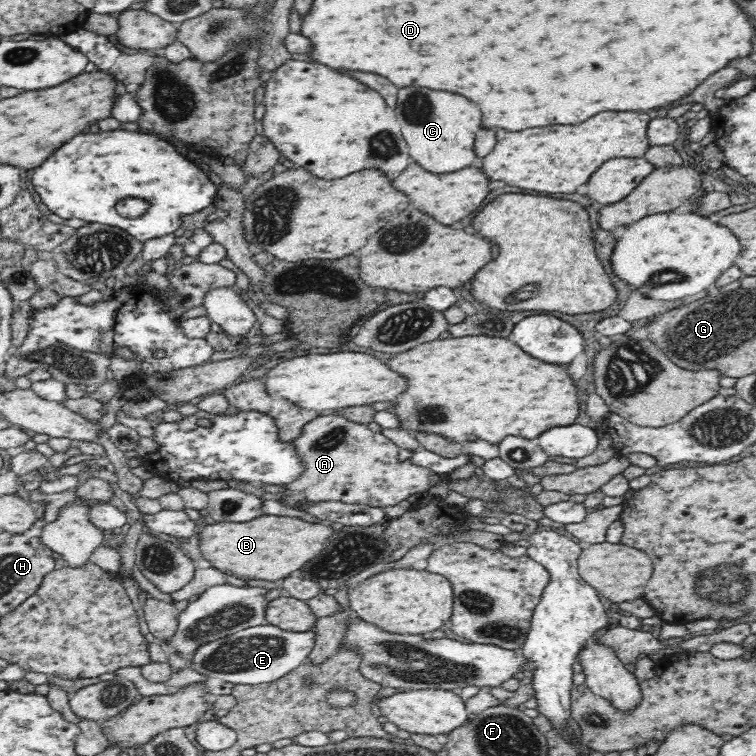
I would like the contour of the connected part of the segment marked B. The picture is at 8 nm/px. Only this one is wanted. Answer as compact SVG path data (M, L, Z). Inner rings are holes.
M265 514L254 519L244 523L218 522L199 529L197 543L210 567L245 581L281 582L290 572L300 570L312 560L336 527L331 524L308 524L288 516Z

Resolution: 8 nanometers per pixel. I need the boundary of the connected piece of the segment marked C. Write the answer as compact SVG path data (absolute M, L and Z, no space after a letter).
M404 88L398 92L395 113L410 156L424 170L432 174L452 174L479 164L480 158L474 151L474 136L480 130L482 112L474 102L458 94Z

